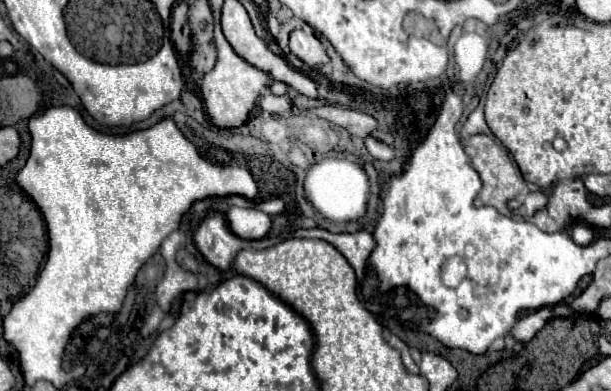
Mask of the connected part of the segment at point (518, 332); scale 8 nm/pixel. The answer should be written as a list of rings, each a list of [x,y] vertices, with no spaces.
[[[543,307],[543,309],[539,309],[539,311],[535,311],[535,313],[531,313],[531,315],[527,315],[527,317],[523,317],[523,319],[519,319],[513,327],[511,327],[511,331],[509,331],[509,335],[515,339],[515,341],[519,341],[519,343],[525,343],[525,341],[531,341],[533,339],[533,335],[551,319],[551,309],[547,309],[547,307]]]

